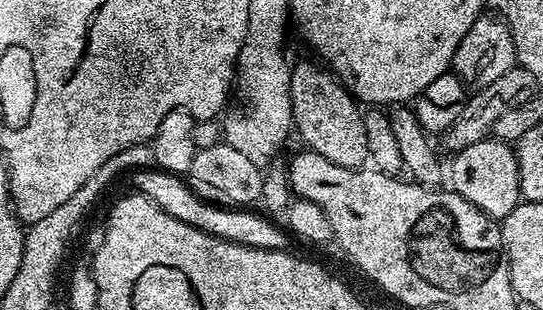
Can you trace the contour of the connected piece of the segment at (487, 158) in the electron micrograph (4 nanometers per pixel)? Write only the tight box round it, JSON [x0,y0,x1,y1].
[447,139,523,219]

